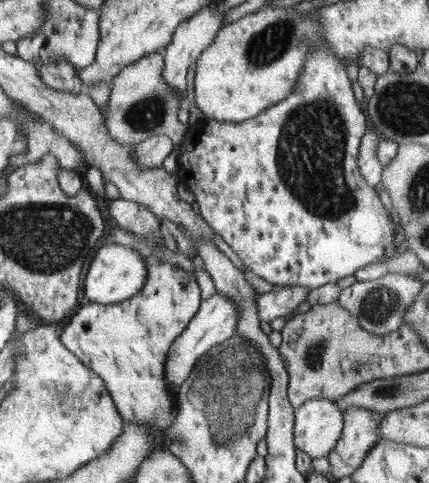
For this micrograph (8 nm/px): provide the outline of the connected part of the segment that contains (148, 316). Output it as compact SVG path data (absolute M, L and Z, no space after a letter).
M155 260L146 264L146 270L147 282L143 283L141 291L137 292L134 296L131 296L131 299L123 300L122 303L116 305L90 303L88 306L83 306L77 309L77 314L73 314L71 316L71 320L63 326L61 340L65 347L70 349L71 352L74 352L75 356L78 356L80 361L83 361L83 364L89 366L89 368L95 373L98 373L99 376L102 377L102 380L106 382L106 388L110 389L110 395L113 397L114 403L117 405L118 411L123 415L123 420L125 420L125 422L131 421L133 423L145 423L147 427L151 427L151 429L153 429L153 435L155 435L155 448L149 452L149 454L153 454L153 452L157 451L157 449L167 448L167 429L169 429L169 427L173 424L173 414L177 412L178 406L178 398L176 394L171 392L171 390L167 390L165 364L167 355L170 354L170 348L173 346L175 339L179 338L179 335L181 335L182 332L189 326L191 319L193 319L199 312L199 302L201 302L202 298L199 298L199 286L197 286L197 282L195 282L193 274L185 272L184 270L181 270L181 268L175 268L173 264L165 262L159 263Z

